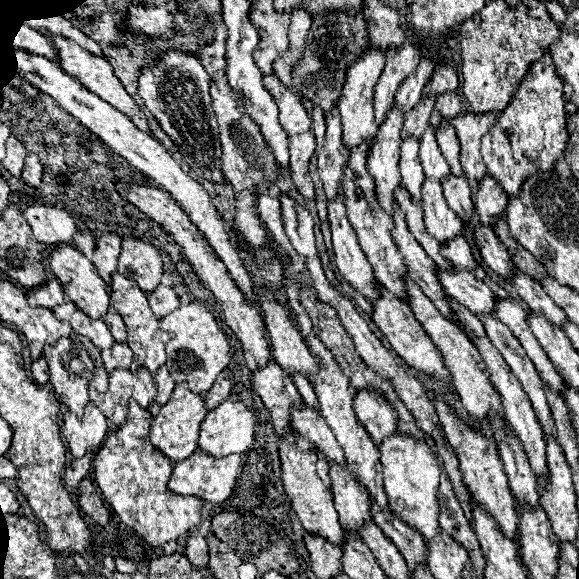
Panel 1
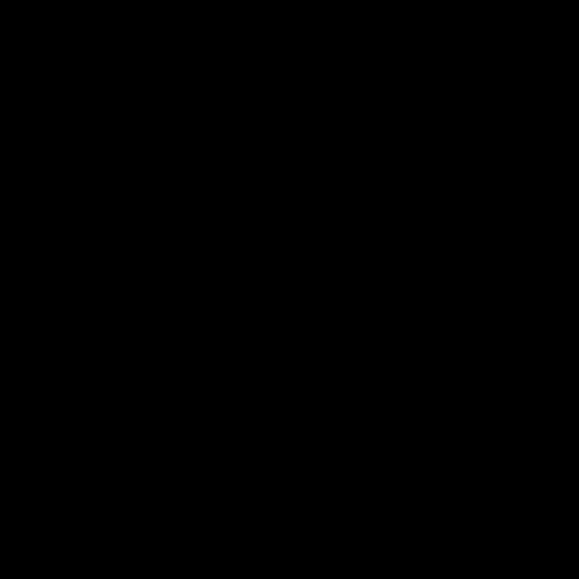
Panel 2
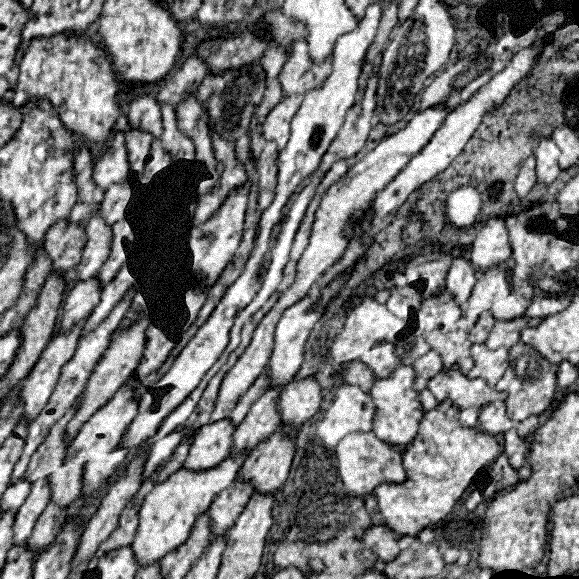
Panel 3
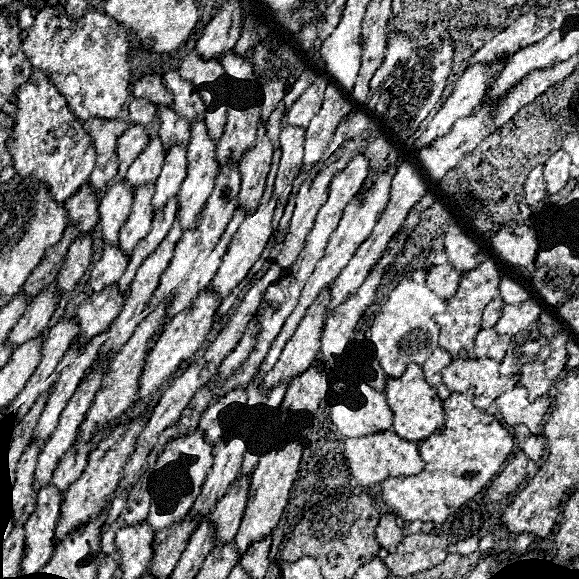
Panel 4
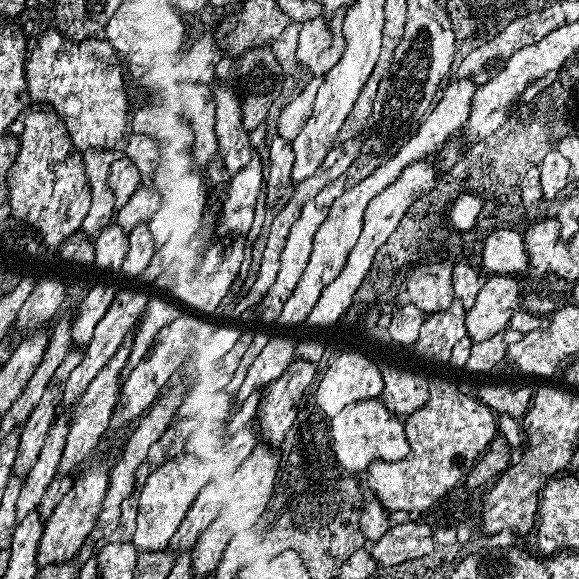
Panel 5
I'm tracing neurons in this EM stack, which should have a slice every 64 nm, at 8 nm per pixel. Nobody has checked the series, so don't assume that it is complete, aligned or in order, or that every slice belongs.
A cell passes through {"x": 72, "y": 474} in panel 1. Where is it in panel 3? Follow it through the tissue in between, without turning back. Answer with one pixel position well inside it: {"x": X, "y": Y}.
{"x": 515, "y": 447}

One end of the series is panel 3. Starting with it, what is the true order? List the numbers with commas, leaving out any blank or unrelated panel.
3, 5, 4, 1

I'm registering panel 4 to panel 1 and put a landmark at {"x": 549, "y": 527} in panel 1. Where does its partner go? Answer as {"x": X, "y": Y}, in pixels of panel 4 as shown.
{"x": 41, "y": 500}

